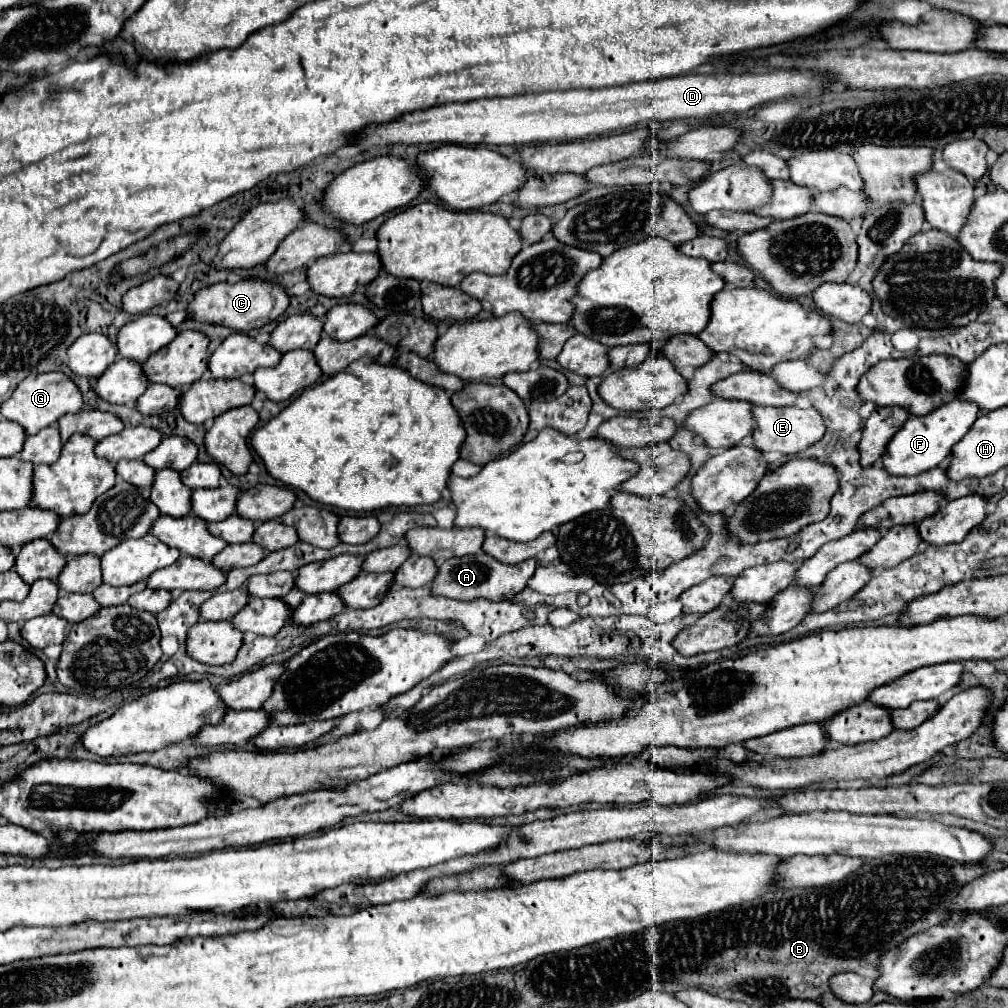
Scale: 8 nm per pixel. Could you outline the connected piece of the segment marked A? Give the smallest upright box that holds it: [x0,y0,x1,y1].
[432,553,538,601]

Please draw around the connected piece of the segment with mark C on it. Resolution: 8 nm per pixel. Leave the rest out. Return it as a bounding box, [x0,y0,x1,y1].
[188,279,290,333]

